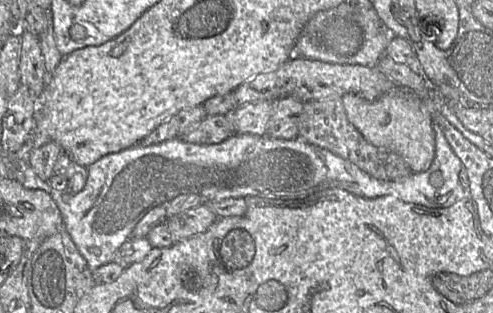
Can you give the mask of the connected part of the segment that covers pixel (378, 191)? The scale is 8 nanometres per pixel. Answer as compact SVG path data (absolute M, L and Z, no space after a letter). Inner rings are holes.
M433 122L435 138L435 157L431 166L424 172L413 172L410 176L394 181L378 180L353 163L332 152L310 144L300 137L290 140L274 139L267 135L234 134L225 141L213 145L199 145L180 139L165 141L151 146L136 144L118 153L108 154L87 168L87 181L77 194L53 190L48 181L39 178L24 157L23 173L16 178L27 189L39 189L50 194L58 206L64 222L64 228L86 260L91 272L113 261L121 245L131 237L137 223L153 208L170 202L182 194L197 194L203 201L218 201L227 198L245 198L257 196L269 200L302 200L325 189L341 189L354 196L375 199L393 196L403 202L423 206L448 207L468 196L459 182L462 162L453 152L440 126ZM441 172L444 184L433 187L431 174Z

